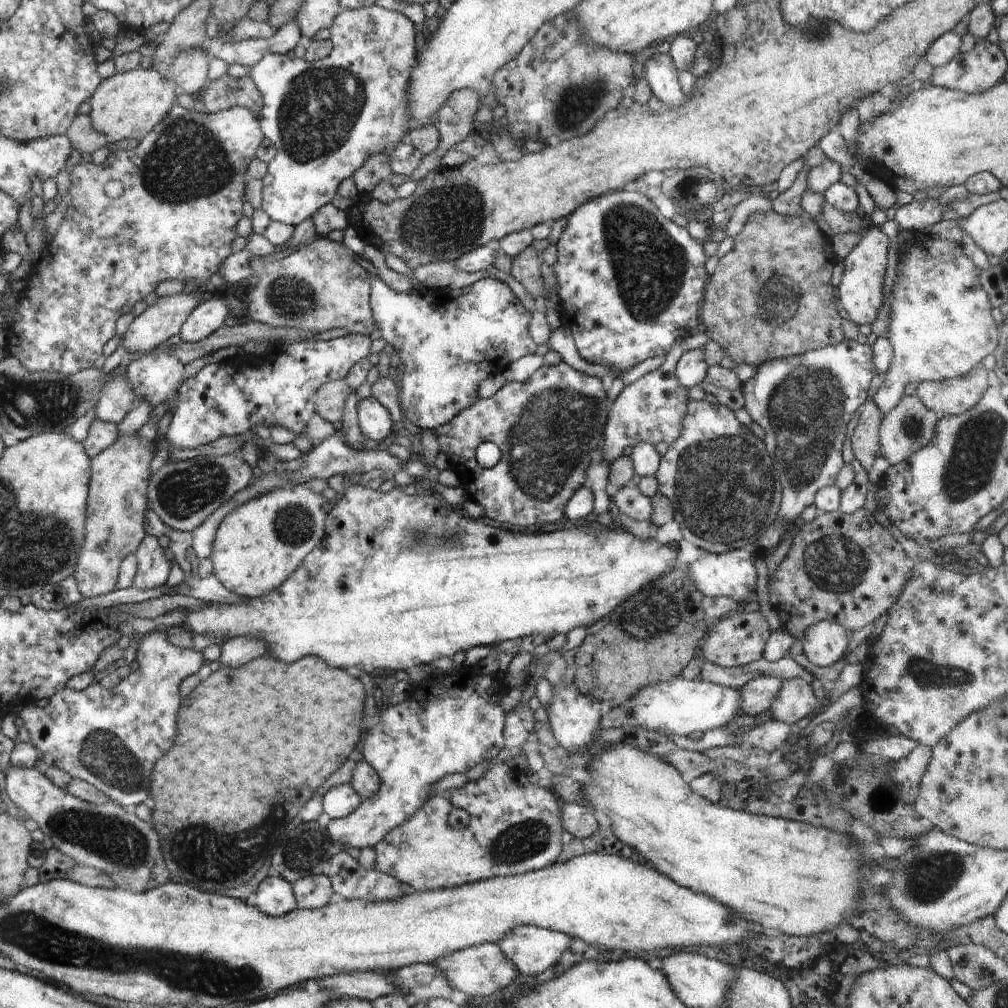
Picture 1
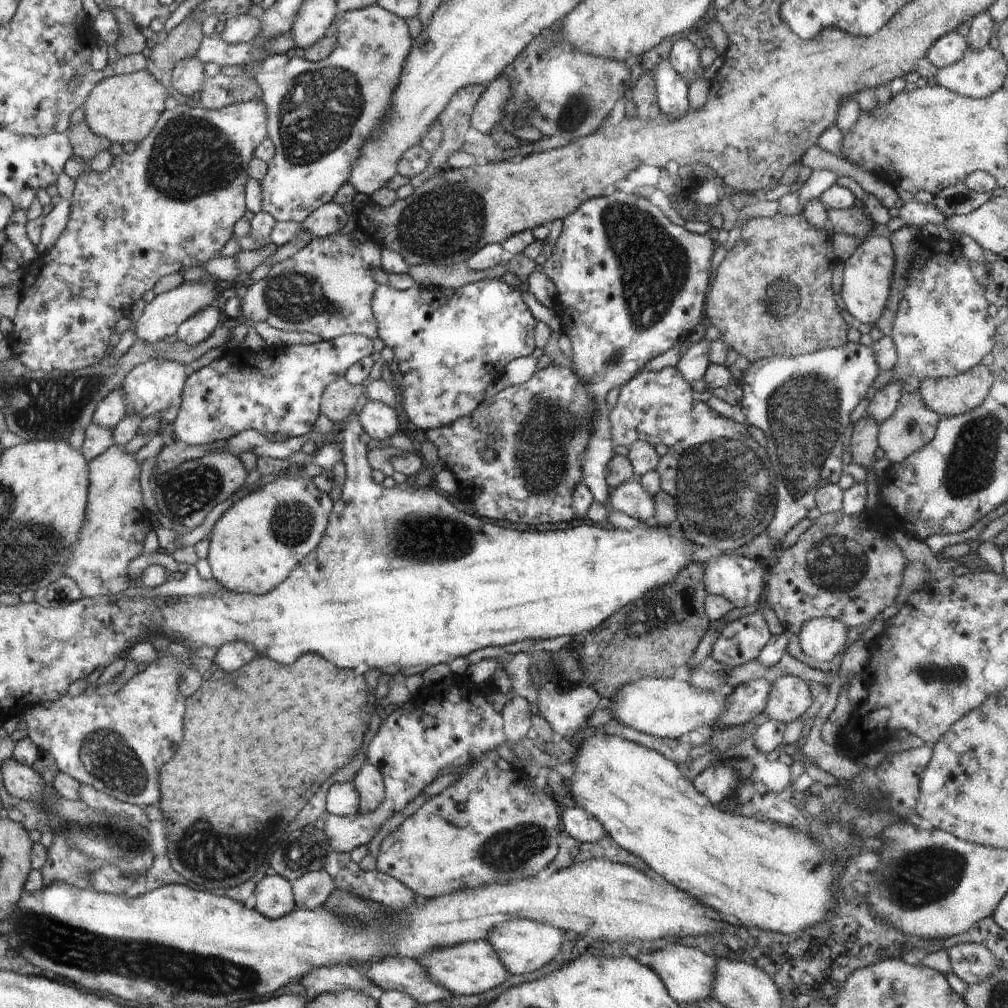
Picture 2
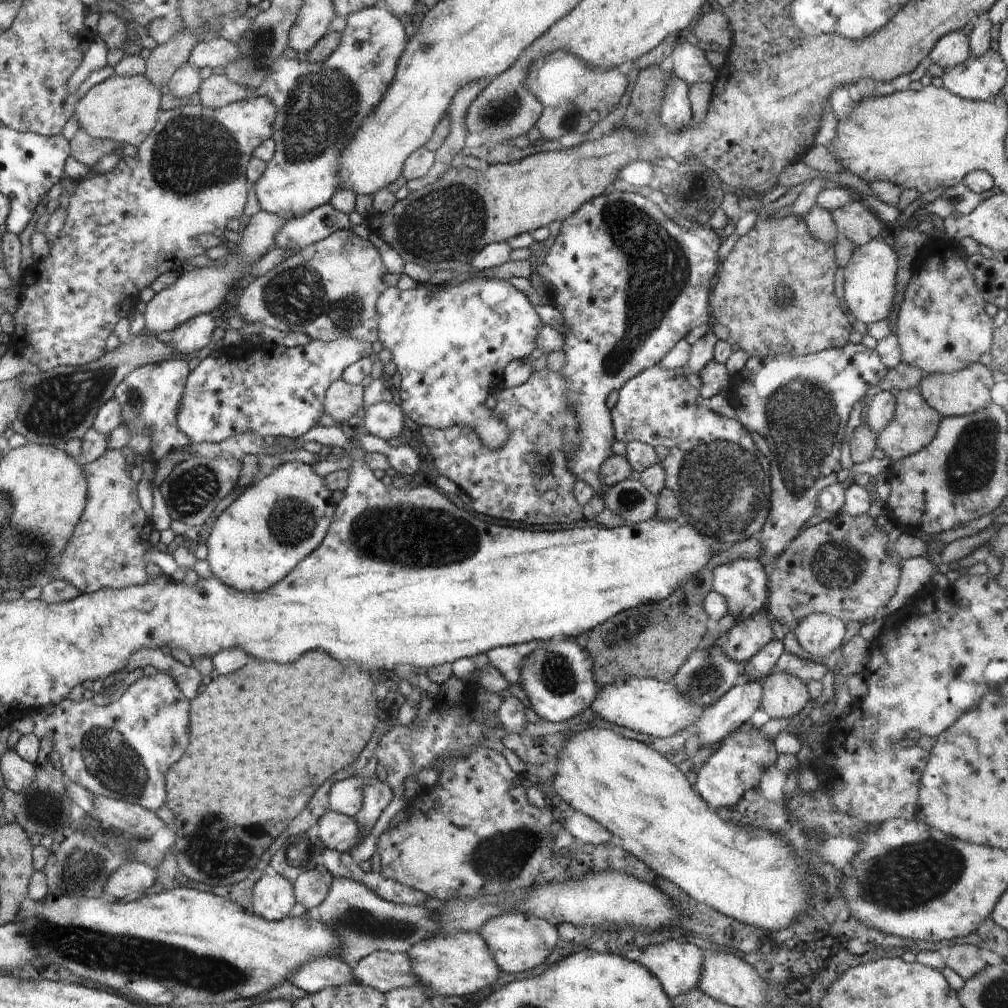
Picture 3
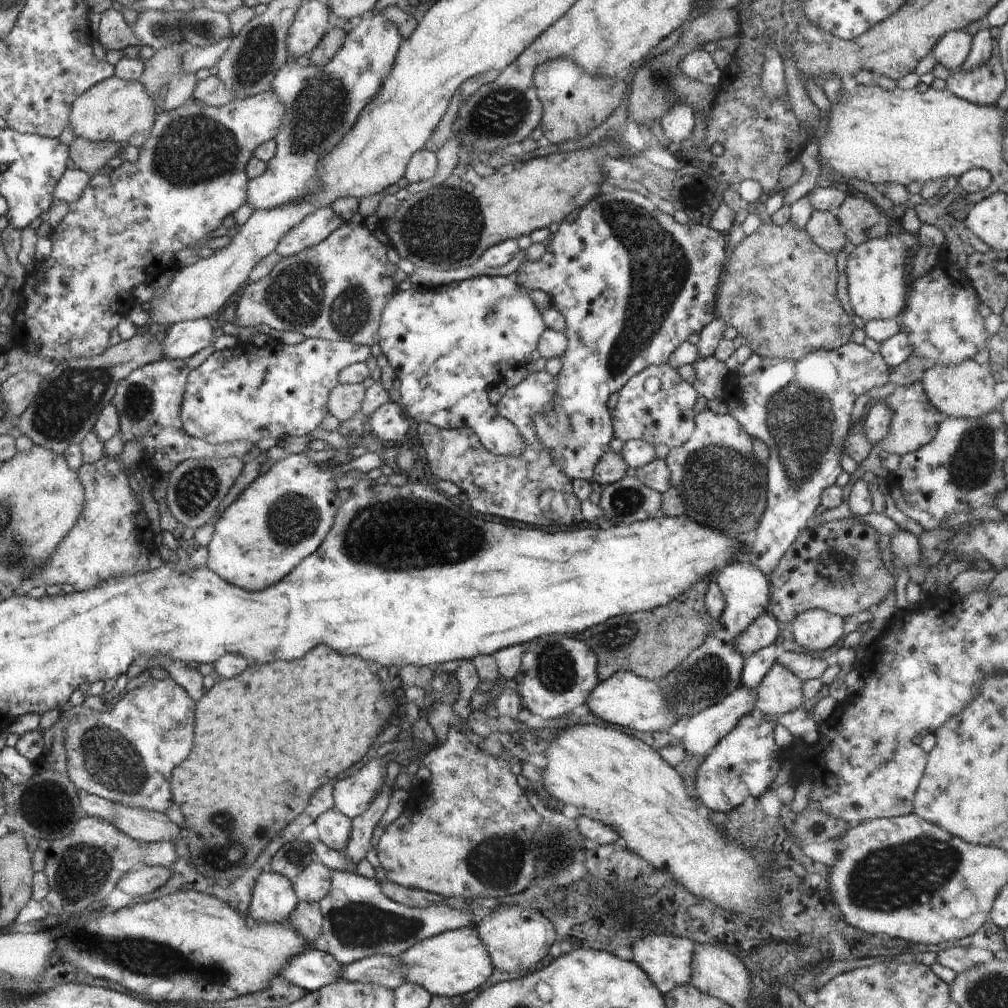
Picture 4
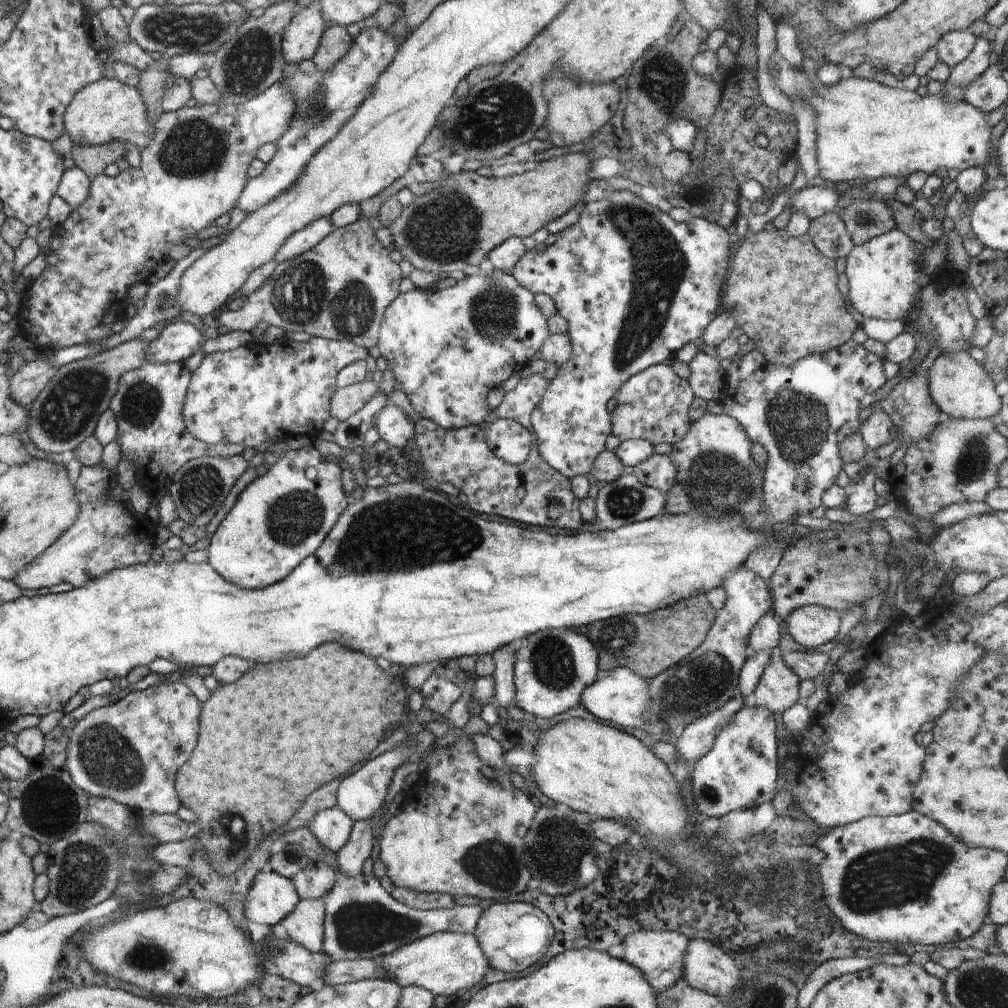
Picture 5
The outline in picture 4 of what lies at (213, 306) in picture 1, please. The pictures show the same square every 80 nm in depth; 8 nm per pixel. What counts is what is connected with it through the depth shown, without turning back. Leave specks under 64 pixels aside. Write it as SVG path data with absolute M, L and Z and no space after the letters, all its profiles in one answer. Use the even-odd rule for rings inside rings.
M194 319L172 323L160 344L164 348L166 359L186 360L208 344L212 345L212 340L214 332L208 324L208 319Z

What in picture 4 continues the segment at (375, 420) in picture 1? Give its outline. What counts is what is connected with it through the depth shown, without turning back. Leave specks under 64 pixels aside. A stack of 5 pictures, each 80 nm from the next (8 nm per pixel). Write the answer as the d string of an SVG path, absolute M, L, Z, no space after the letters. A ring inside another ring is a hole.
M398 403L383 404L369 418L371 432L380 440L388 442L400 442L404 434L410 430L410 422L406 420L404 410L398 406Z

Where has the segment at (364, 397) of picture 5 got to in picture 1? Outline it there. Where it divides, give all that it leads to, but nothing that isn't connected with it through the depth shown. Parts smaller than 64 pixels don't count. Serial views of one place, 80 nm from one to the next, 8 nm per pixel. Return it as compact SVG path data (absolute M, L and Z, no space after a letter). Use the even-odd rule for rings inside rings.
M345 379L330 380L318 391L316 412L332 424L342 420L347 397L350 396L351 390Z

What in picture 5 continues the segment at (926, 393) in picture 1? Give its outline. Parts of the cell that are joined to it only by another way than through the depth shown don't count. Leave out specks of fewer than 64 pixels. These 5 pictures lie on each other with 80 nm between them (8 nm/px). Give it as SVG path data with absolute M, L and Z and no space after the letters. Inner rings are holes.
M968 350L943 352L926 372L926 378L929 382L930 396L941 412L946 412L954 419L994 419L997 421L1001 409L1001 396L996 393L995 384L990 374L981 363L970 357Z

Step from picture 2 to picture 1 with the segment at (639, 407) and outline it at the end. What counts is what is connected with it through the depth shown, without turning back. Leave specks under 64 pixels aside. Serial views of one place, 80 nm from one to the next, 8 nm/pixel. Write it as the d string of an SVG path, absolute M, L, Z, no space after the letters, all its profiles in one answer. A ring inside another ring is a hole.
M701 330L699 333L692 334L692 336L682 336L675 343L672 350L666 354L664 362L656 369L644 374L638 380L635 380L632 384L626 385L617 398L610 404L610 416L609 423L606 424L606 436L605 443L602 448L602 456L612 465L614 459L617 459L622 455L622 450L628 446L632 447L636 442L643 440L644 442L653 444L656 446L658 443L672 444L680 438L684 432L684 425L682 420L686 416L686 398L688 398L688 392L686 387L679 383L677 379L676 368L678 359L689 350L698 348L711 341L709 332Z

